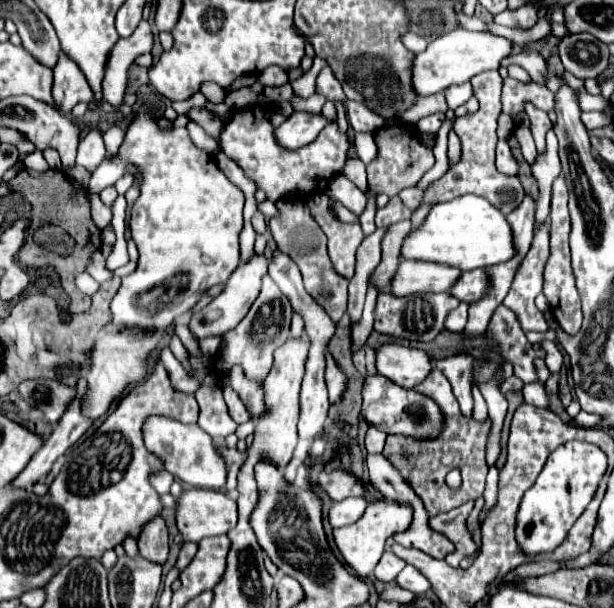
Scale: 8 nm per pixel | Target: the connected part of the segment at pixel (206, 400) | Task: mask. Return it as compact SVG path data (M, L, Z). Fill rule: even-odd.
M201 386L195 392L195 398L199 402L199 426L215 440L227 438L237 430L237 424L227 414L227 406L221 396L221 388L215 386Z

